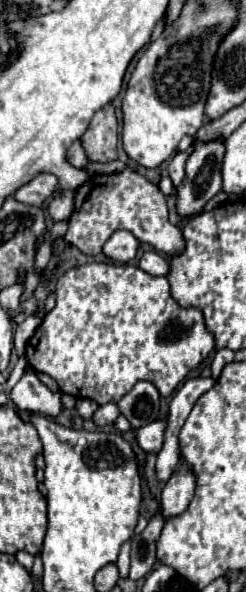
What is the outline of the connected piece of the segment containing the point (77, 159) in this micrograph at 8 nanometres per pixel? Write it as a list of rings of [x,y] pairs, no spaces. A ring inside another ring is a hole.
[[[76,140],[76,142],[70,146],[70,150],[68,150],[68,160],[70,160],[70,164],[76,166],[76,168],[88,168],[90,160],[88,160],[88,156],[86,156],[84,146],[82,146],[80,140]]]

